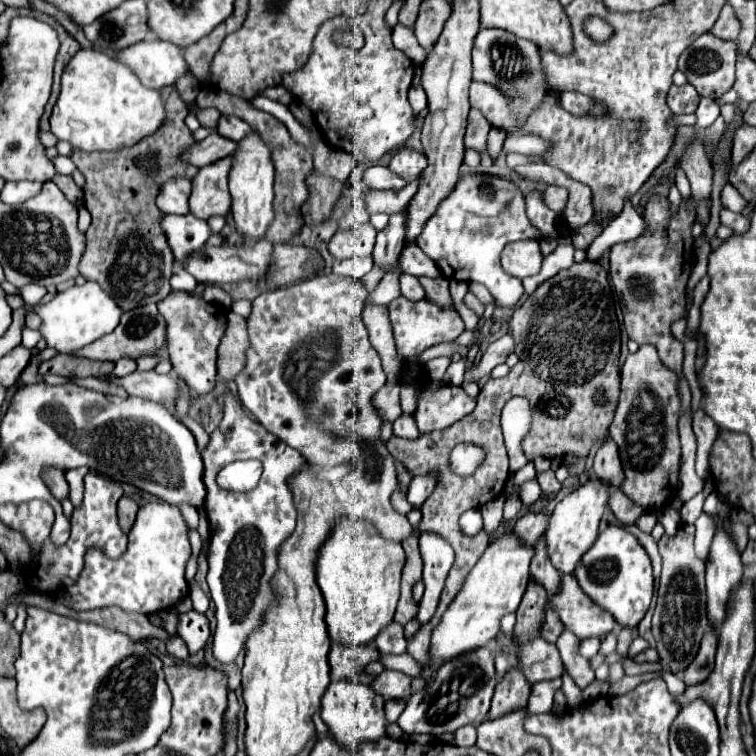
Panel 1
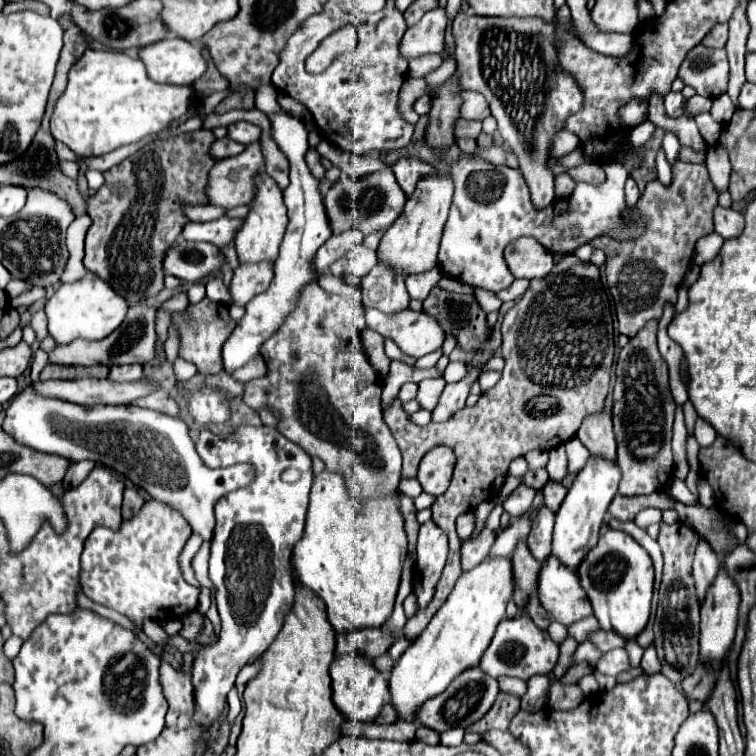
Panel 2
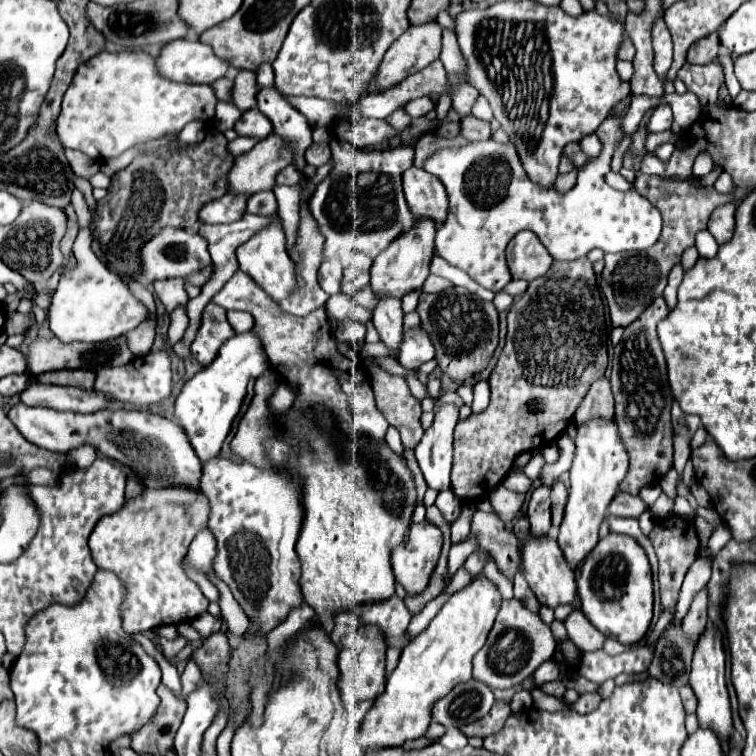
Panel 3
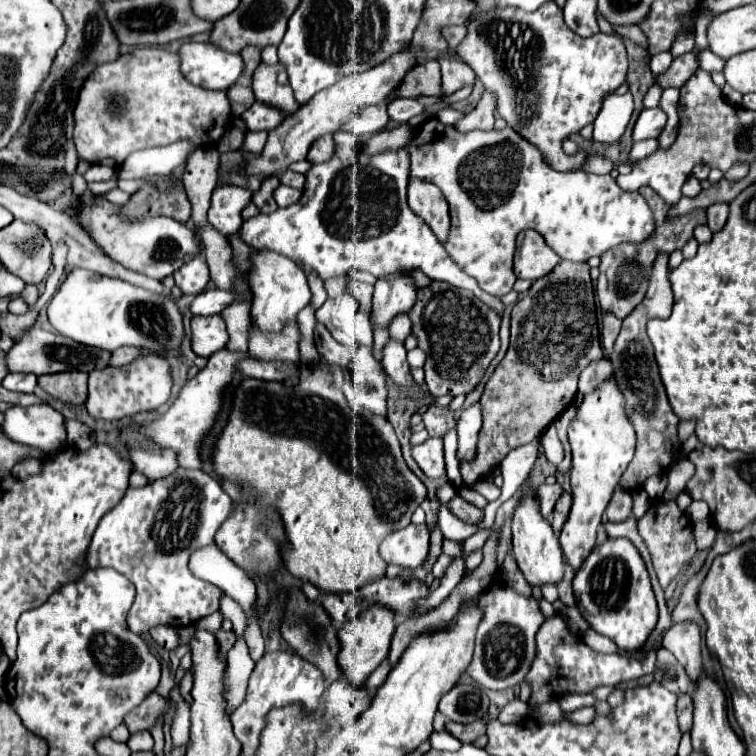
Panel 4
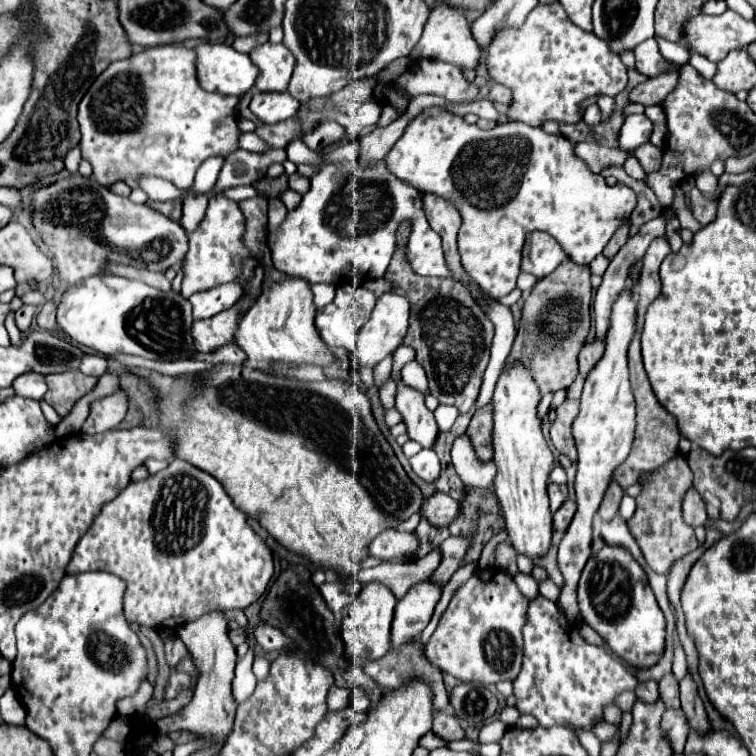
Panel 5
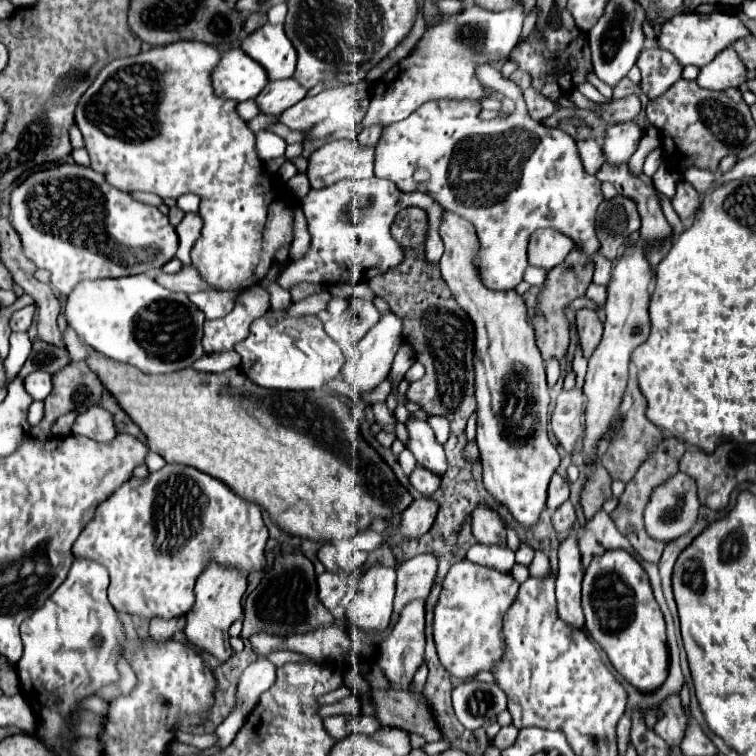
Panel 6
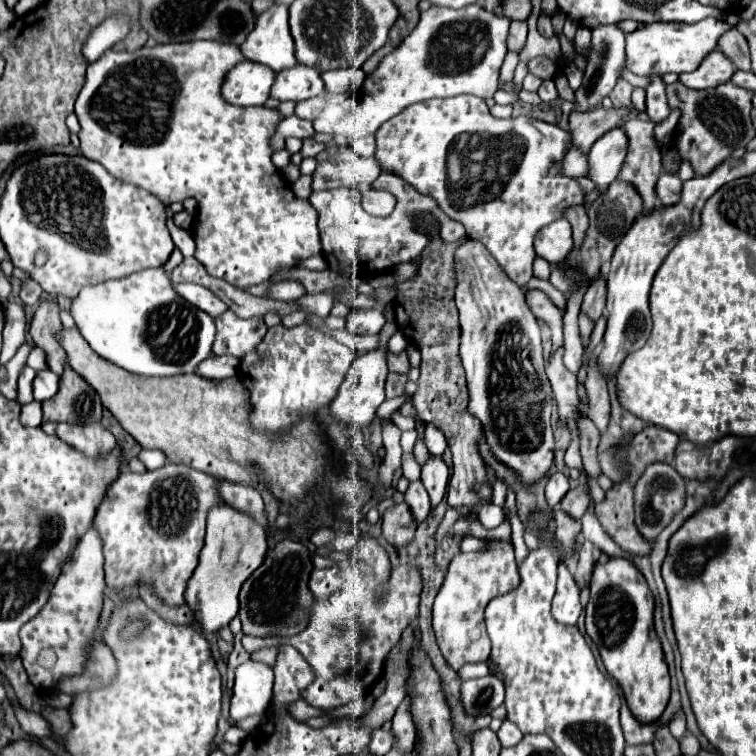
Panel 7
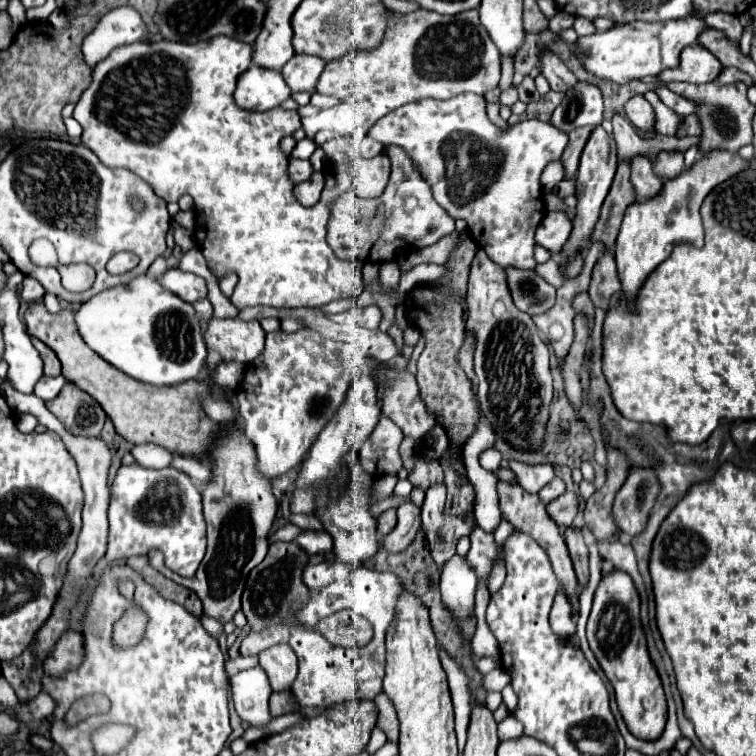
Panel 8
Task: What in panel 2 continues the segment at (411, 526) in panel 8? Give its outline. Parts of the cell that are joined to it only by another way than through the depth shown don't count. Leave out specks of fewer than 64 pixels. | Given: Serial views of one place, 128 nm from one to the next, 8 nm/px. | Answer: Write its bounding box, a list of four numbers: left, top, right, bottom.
[418,370,480,496]

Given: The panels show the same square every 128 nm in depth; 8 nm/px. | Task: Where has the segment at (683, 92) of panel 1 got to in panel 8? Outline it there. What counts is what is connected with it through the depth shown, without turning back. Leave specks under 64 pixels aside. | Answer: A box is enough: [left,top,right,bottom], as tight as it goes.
[560,126,616,268]

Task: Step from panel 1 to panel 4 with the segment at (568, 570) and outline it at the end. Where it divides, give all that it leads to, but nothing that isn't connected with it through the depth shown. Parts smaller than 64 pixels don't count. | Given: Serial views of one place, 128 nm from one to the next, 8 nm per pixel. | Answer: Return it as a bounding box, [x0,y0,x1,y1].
[560,376,636,568]

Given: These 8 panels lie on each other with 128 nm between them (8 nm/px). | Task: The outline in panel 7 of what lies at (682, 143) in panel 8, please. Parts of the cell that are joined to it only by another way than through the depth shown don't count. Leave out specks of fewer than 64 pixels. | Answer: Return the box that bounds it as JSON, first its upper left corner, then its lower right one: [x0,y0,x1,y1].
[618,118,662,210]

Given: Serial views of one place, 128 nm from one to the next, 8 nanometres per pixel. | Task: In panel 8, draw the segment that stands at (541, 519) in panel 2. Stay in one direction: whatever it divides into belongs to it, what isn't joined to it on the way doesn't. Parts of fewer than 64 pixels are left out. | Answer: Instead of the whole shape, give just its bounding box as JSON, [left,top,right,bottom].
[538,478,566,504]

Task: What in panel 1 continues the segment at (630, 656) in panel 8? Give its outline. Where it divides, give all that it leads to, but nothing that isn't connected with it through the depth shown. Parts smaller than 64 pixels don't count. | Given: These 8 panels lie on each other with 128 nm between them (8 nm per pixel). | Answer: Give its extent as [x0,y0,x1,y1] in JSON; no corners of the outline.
[574,526,654,628]

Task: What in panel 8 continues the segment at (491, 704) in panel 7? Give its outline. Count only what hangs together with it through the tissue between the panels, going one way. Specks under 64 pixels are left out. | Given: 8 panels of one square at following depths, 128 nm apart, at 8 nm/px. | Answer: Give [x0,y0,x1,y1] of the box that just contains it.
[484,668,512,690]

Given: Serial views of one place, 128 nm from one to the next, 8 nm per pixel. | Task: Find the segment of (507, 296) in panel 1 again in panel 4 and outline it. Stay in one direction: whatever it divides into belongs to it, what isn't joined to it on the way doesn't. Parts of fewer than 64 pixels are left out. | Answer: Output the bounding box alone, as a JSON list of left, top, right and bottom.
[404,92,654,298]

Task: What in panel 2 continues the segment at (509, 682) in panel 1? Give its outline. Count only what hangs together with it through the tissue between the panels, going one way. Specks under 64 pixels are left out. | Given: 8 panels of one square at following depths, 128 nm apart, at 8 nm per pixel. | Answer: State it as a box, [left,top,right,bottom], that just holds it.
[466,692,520,734]

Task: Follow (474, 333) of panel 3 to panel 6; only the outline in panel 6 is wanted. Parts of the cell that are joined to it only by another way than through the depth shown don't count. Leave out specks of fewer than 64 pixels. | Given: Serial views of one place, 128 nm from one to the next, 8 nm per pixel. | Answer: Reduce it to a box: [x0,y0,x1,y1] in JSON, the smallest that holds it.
[368,208,476,436]

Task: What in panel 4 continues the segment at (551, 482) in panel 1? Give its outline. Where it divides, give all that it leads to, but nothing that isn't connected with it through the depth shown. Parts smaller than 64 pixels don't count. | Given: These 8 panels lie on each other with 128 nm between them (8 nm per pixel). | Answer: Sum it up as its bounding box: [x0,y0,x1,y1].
[552,492,572,534]

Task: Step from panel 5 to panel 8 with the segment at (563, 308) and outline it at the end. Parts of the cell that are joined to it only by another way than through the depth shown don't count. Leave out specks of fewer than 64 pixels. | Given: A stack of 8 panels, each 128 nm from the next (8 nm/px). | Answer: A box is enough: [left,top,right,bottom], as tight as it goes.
[592,158,636,248]

